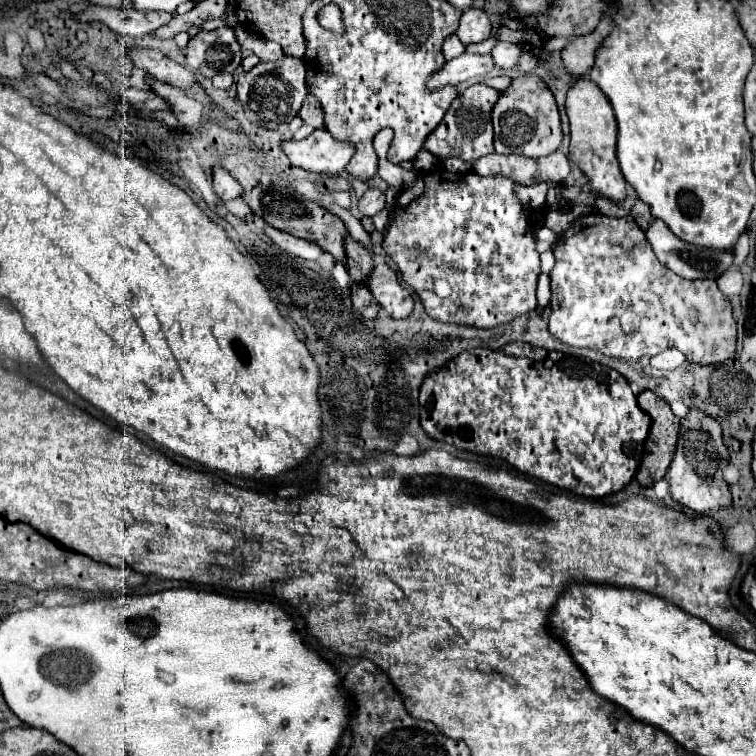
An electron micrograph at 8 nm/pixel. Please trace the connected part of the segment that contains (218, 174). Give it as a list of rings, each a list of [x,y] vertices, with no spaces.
[[[221,167],[213,169],[213,189],[215,189],[215,193],[219,195],[219,199],[223,203],[227,203],[231,199],[237,199],[243,193],[241,185],[225,169],[221,169]]]

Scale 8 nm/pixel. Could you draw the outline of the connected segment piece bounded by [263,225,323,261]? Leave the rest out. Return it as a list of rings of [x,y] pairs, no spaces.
[[[267,225],[263,231],[265,231],[265,235],[267,235],[273,243],[277,243],[287,255],[301,257],[301,259],[309,259],[309,261],[315,261],[315,259],[319,259],[319,257],[323,255],[323,251],[321,251],[315,243],[311,243],[311,241],[297,239],[297,237],[289,235],[289,233],[285,233],[285,231],[273,229],[273,227],[269,227],[269,225]]]

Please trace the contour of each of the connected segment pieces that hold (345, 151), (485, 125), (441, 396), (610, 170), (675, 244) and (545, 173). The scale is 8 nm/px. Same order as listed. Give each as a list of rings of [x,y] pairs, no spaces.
[[[315,129],[303,141],[283,143],[283,151],[295,167],[319,175],[339,175],[353,159],[353,145],[337,141],[325,129]]]
[[[475,83],[467,87],[463,93],[459,93],[445,113],[443,121],[437,125],[437,129],[427,137],[425,149],[437,157],[457,157],[465,163],[475,163],[479,157],[485,157],[493,153],[493,125],[491,125],[491,109],[497,103],[499,91],[485,85],[485,83]]]
[[[491,349],[465,351],[465,353],[461,353],[461,357],[455,357],[453,361],[449,361],[443,369],[437,369],[437,371],[429,373],[429,377],[425,377],[425,381],[421,385],[419,405],[421,405],[421,427],[425,429],[425,433],[429,437],[433,437],[437,441],[445,441],[457,449],[505,459],[509,465],[513,465],[521,473],[533,475],[545,483],[551,483],[569,493],[575,493],[581,497],[593,497],[593,499],[613,495],[613,493],[625,489],[635,479],[639,463],[641,463],[641,453],[645,451],[645,441],[647,441],[647,435],[651,429],[651,417],[637,405],[637,397],[633,395],[627,379],[619,371],[605,367],[601,363],[595,363],[591,359],[585,359],[585,357],[573,357],[573,355],[565,355],[559,351],[549,351],[545,361],[529,361],[523,357],[509,357],[501,351],[491,351]]]
[[[581,79],[581,81],[575,81],[573,87],[569,89],[565,109],[567,109],[569,123],[571,123],[571,145],[569,145],[571,161],[589,179],[589,185],[591,185],[589,189],[595,197],[605,197],[621,205],[625,201],[625,179],[619,171],[619,163],[615,157],[617,123],[615,123],[611,103],[601,93],[601,89],[593,85],[593,81]]]
[[[661,219],[651,223],[645,237],[657,259],[683,279],[717,279],[733,265],[733,253],[713,253],[711,249],[685,245]]]
[[[555,151],[547,157],[539,157],[537,163],[539,163],[539,173],[537,173],[539,181],[563,181],[571,171],[569,159],[561,151]]]

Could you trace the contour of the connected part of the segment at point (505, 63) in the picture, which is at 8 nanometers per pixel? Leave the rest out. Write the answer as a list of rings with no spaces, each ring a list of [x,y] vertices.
[[[495,43],[495,47],[491,49],[489,55],[493,57],[493,63],[497,67],[511,69],[511,67],[515,67],[517,59],[521,57],[521,47],[513,45],[513,43]]]

